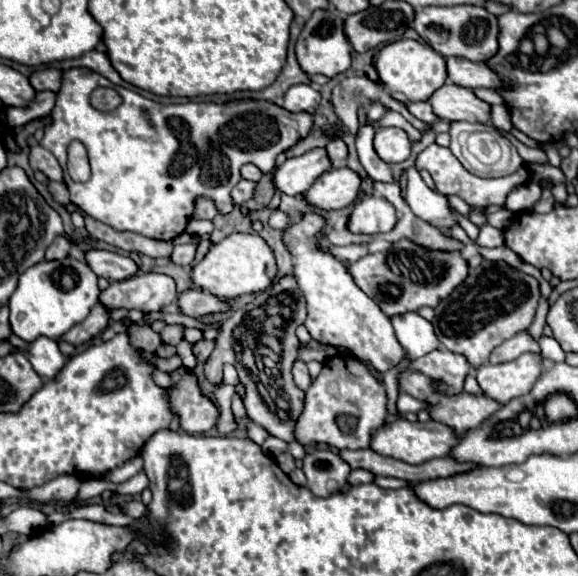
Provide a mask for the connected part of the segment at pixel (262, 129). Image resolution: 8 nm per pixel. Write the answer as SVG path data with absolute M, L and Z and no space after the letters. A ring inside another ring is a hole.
M74 67L62 73L62 87L58 91L56 107L50 115L54 123L44 131L40 145L58 159L64 171L66 187L70 191L70 201L92 219L110 225L116 231L132 231L150 239L166 241L184 233L194 211L194 201L198 197L212 199L218 213L230 213L234 209L230 191L240 181L240 167L254 163L262 173L270 173L276 157L304 139L314 125L310 115L294 115L270 101L234 101L232 107L194 101L172 105L156 103L138 95L136 91L110 83L106 77L86 67ZM96 87L112 87L122 97L122 103L110 113L96 111L90 105L90 93ZM74 139L84 143L90 157L92 177L86 183L76 183L66 173L66 147Z

